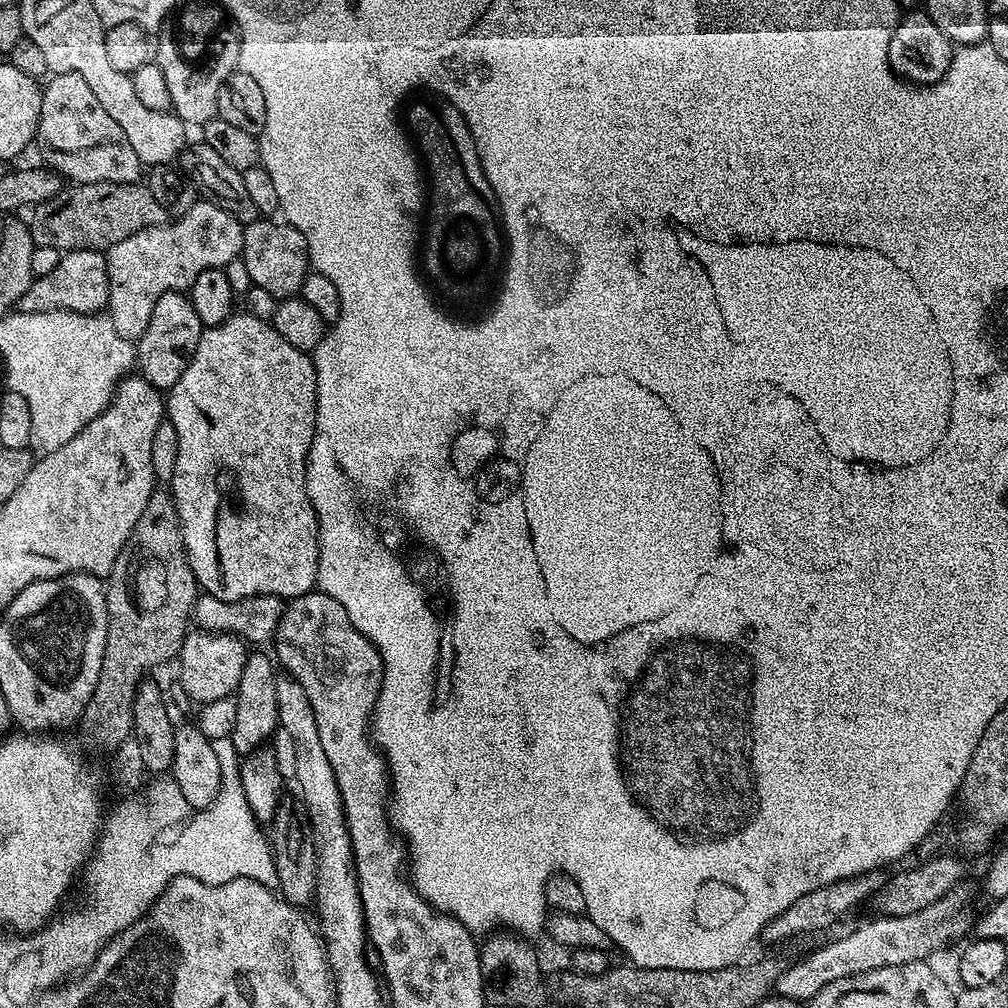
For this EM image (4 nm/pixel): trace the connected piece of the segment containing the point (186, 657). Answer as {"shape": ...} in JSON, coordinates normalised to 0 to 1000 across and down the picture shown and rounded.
{"shape":[[[201,625],[188,626],[183,632],[177,660],[179,659],[179,679],[188,693],[195,699],[216,696],[216,692],[231,689],[240,674],[240,661],[244,661],[248,643],[236,631],[227,627],[203,627]]]}

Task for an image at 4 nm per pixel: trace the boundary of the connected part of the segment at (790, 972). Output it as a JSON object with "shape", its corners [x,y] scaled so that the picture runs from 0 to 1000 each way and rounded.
{"shape":[[[956,880],[945,881],[934,893],[927,895],[927,899],[911,903],[911,907],[870,908],[870,913],[861,913],[858,917],[851,918],[846,925],[808,941],[791,956],[790,953],[783,955],[782,961],[770,971],[769,987],[801,994],[809,990],[812,982],[823,978],[823,974],[831,974],[831,970],[843,970],[847,966],[871,962],[875,958],[895,958],[908,952],[920,953],[924,944],[933,944],[939,937],[946,936],[951,929],[961,928],[960,892],[964,885]]]}

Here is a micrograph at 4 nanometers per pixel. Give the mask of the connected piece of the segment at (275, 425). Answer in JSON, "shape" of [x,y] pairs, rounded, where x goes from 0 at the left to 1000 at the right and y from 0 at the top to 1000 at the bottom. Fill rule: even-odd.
{"shape":[[[231,312],[211,325],[203,325],[196,335],[196,343],[181,367],[181,375],[165,393],[165,413],[170,417],[173,427],[177,427],[177,462],[173,474],[169,477],[169,487],[175,499],[175,509],[179,515],[179,525],[183,535],[183,545],[187,551],[187,561],[192,565],[195,580],[205,590],[232,597],[249,591],[276,591],[285,597],[294,591],[311,586],[314,582],[315,514],[312,502],[304,490],[304,462],[306,447],[313,426],[313,368],[307,350],[296,347],[276,331],[265,317],[257,317],[245,312]]]}

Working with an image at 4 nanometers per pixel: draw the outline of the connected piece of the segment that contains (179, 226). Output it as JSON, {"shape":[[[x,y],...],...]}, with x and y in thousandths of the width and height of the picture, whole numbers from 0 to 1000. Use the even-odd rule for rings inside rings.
{"shape":[[[199,197],[185,212],[174,215],[170,220],[137,228],[137,232],[129,232],[129,236],[121,236],[112,246],[106,247],[107,259],[107,305],[105,313],[111,317],[113,326],[121,335],[130,339],[138,338],[139,332],[145,327],[145,319],[149,319],[149,311],[153,308],[153,300],[166,290],[183,290],[189,286],[192,276],[200,272],[200,268],[227,265],[230,257],[237,255],[242,249],[240,236],[242,223],[237,222],[224,208],[212,204],[208,199]]]}

